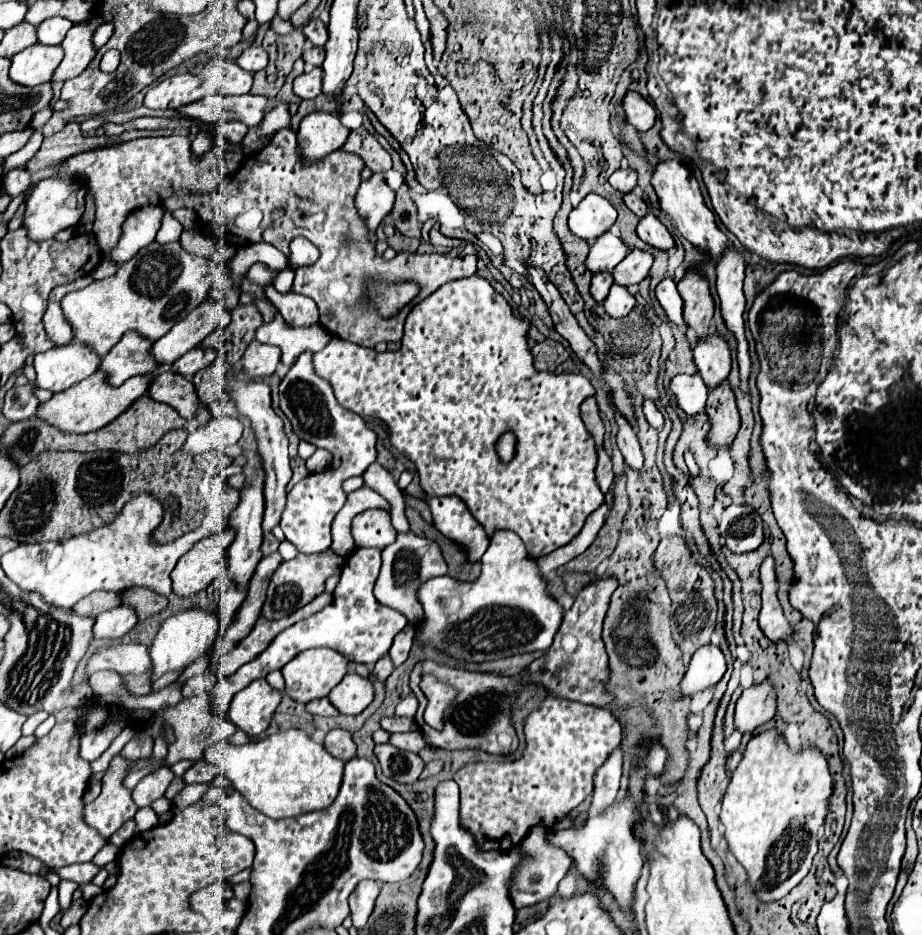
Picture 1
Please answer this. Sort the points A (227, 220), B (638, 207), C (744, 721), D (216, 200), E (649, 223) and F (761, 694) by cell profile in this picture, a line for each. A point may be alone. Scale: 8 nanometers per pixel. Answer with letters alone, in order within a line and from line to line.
A D
B
C F
E

